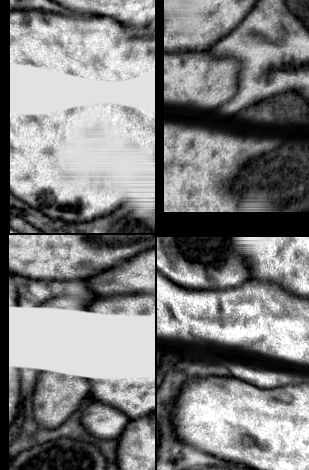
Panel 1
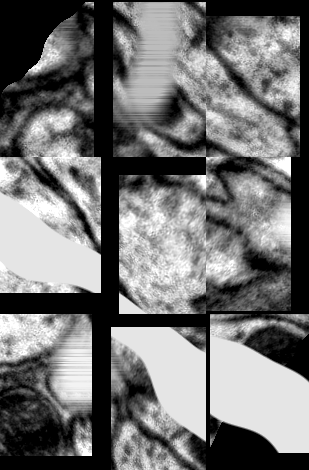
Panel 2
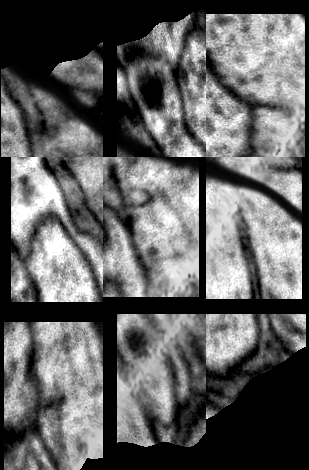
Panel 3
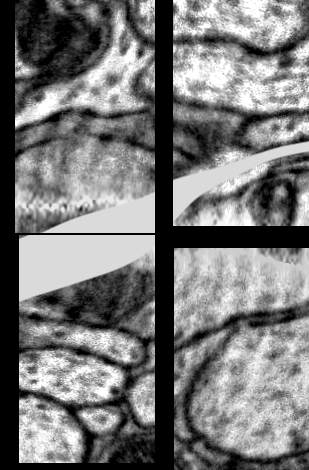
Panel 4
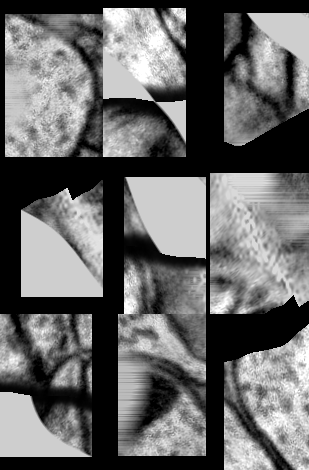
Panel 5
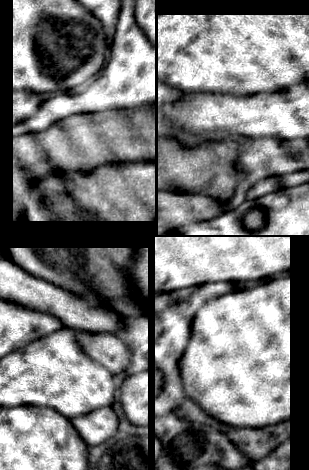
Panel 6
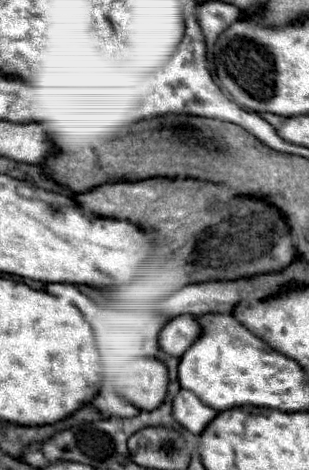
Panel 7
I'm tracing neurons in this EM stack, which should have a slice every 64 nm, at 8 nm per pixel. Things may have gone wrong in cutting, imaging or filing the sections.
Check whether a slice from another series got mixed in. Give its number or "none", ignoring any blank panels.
none

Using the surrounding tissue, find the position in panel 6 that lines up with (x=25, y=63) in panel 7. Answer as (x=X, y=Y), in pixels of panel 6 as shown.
(x=299, y=81)

